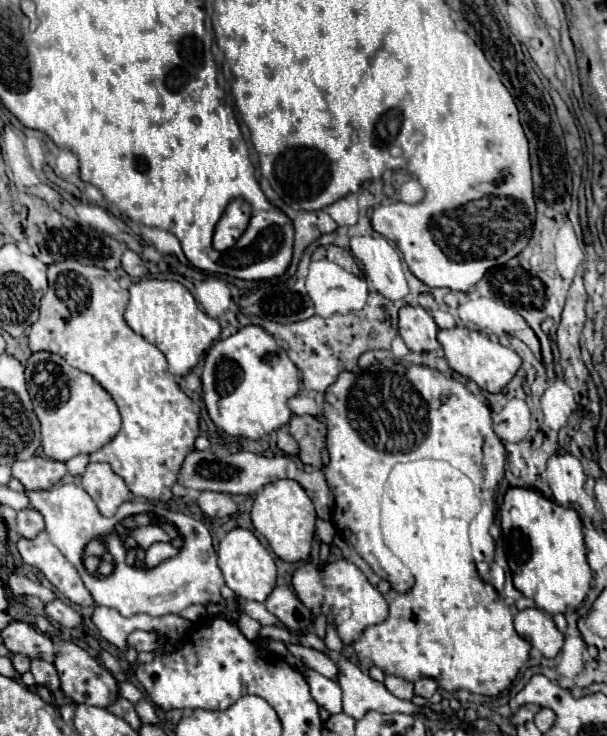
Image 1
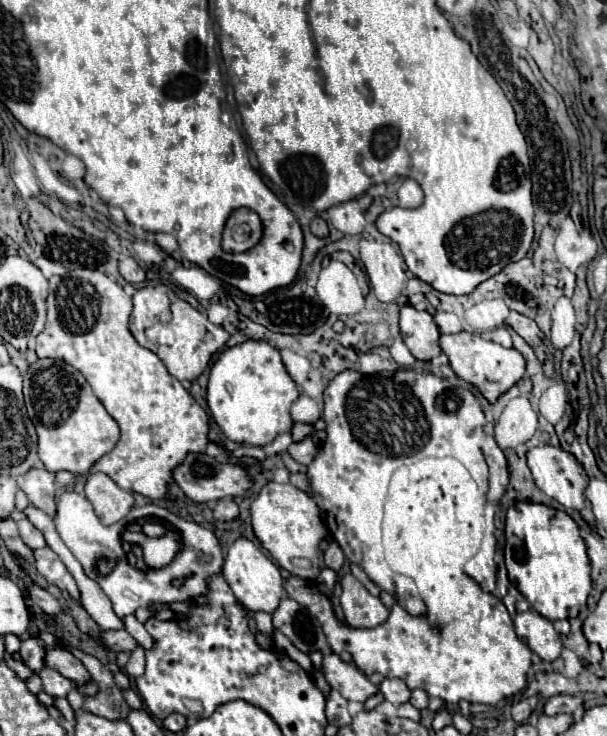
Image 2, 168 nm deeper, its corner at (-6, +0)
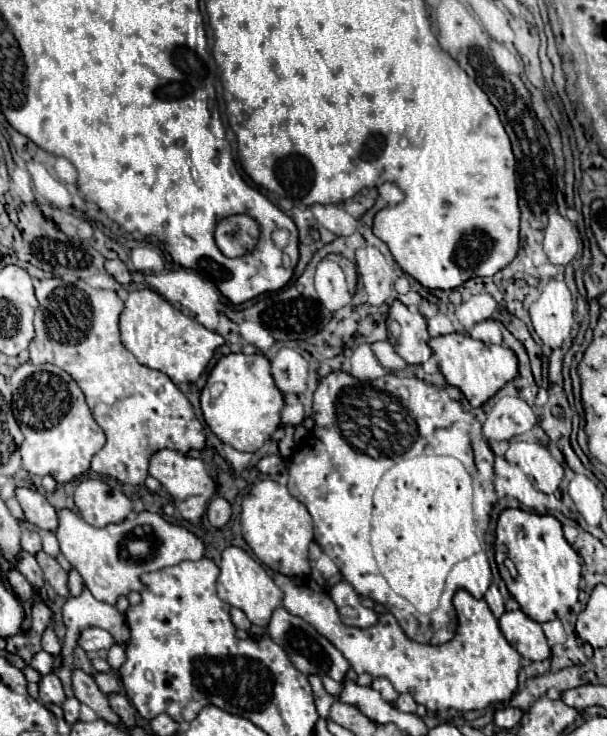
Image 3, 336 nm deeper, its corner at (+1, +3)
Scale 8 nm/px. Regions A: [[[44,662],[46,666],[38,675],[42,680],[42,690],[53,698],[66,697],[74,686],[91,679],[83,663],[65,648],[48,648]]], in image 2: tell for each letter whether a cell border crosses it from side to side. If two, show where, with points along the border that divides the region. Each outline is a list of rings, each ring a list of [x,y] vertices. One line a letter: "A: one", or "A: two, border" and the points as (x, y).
A: two, border (46, 666), (53, 667), (75, 685)

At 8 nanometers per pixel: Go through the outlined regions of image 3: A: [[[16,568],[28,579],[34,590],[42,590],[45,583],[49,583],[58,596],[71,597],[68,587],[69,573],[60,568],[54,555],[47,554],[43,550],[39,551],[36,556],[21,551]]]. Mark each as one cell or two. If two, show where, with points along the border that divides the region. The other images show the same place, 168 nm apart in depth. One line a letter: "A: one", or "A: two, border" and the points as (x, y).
A: two, border (35, 556), (34, 558), (46, 582)

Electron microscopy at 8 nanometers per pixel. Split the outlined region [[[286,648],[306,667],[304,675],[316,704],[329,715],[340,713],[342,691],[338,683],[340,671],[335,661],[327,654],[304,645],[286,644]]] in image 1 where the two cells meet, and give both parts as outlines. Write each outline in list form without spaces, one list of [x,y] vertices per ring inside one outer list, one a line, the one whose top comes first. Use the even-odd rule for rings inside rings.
[[[286,644],[286,648],[295,658],[301,660],[306,668],[312,668],[313,671],[317,671],[325,678],[338,682],[339,668],[327,654],[300,644]]]
[[[312,668],[304,670],[311,697],[320,708],[324,708],[329,715],[342,711],[342,691],[338,682],[325,678]]]

